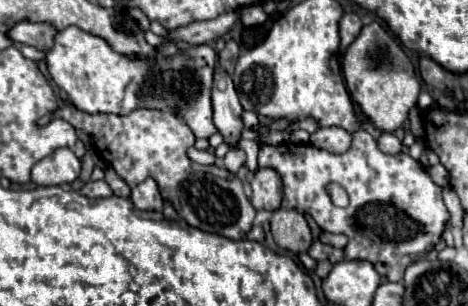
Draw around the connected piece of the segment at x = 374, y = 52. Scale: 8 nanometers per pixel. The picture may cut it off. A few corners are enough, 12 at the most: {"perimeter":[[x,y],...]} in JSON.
{"perimeter":[[364,26],[342,58],[352,100],[398,130],[420,82],[398,40]]}

